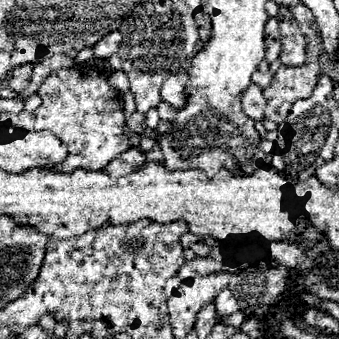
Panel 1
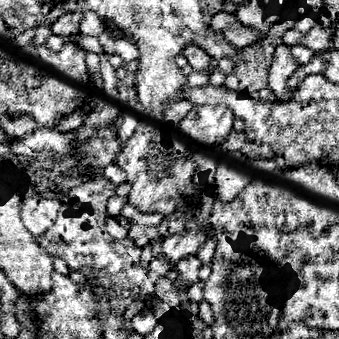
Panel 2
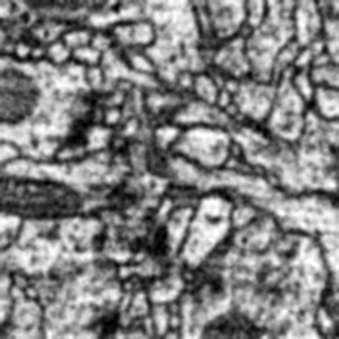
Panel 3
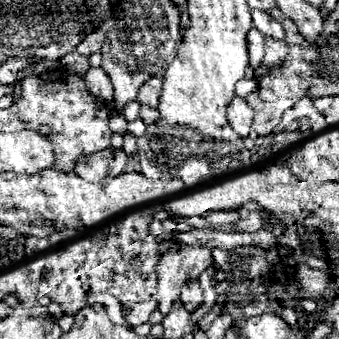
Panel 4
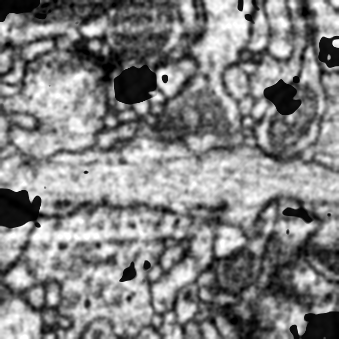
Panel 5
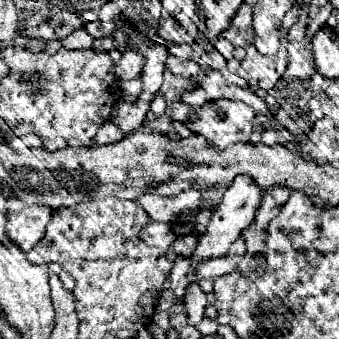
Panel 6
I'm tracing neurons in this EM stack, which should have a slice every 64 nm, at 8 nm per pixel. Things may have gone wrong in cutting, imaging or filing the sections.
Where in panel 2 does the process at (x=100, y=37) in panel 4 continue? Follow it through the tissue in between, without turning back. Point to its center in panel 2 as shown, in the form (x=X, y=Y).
(x=68, y=25)

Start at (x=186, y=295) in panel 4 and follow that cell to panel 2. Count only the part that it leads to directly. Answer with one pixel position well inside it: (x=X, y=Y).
(x=189, y=268)

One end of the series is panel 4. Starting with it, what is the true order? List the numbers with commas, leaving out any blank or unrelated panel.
4, 1, 5, 6, 3, 2

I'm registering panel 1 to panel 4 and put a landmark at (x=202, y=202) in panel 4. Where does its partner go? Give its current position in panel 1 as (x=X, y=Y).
(x=236, y=227)

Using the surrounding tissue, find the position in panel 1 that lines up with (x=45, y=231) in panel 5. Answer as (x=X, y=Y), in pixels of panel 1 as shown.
(x=61, y=248)

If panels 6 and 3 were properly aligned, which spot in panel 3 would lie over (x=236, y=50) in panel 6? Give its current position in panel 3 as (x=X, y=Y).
(x=231, y=81)

